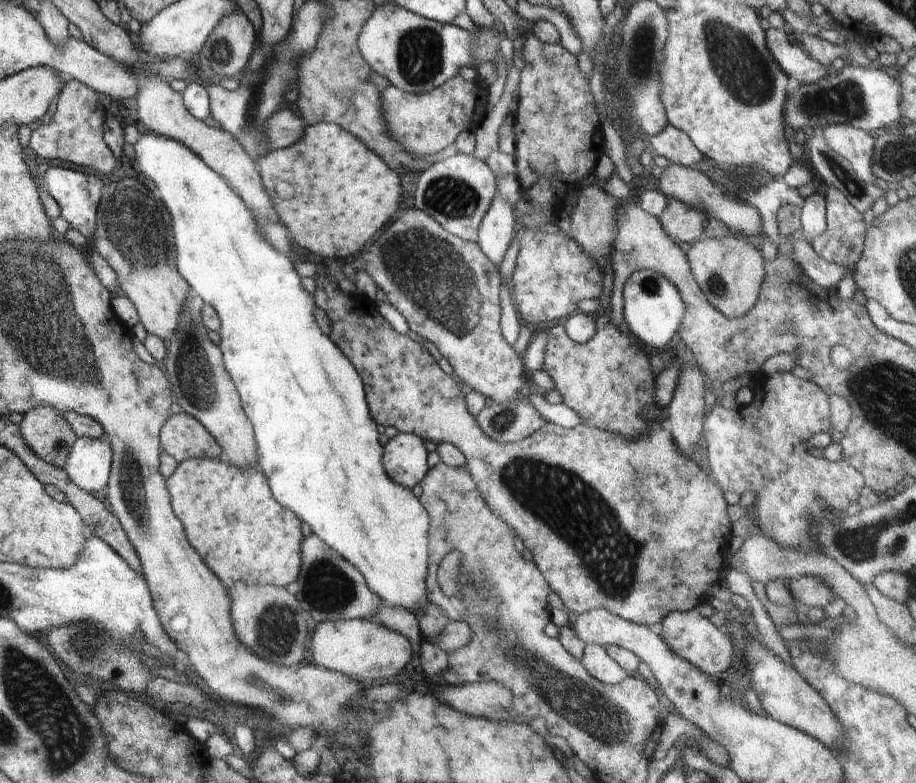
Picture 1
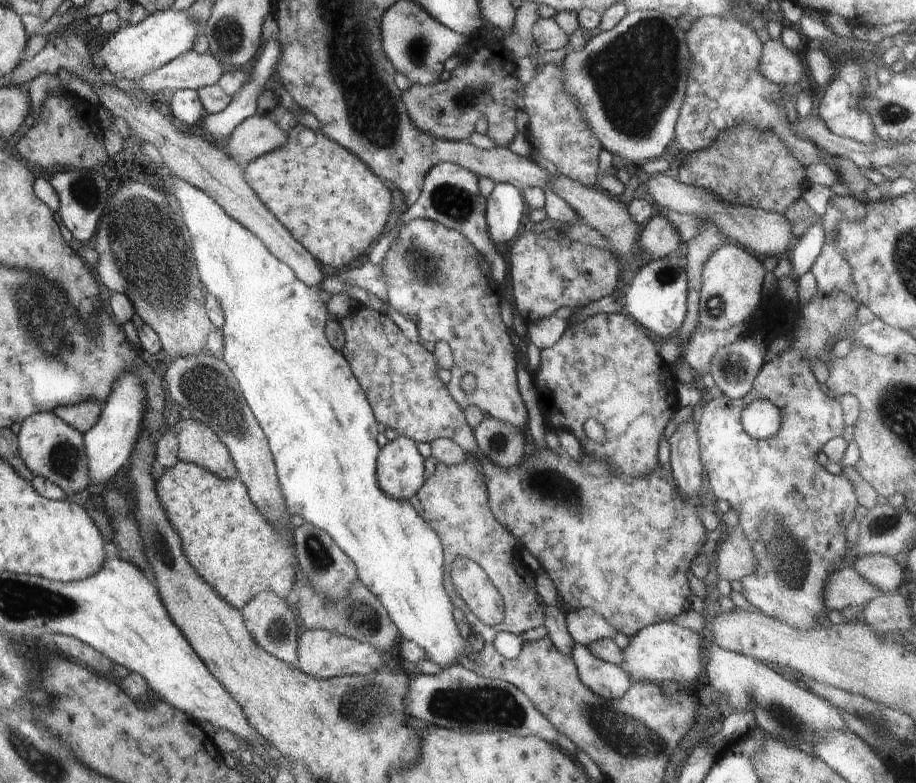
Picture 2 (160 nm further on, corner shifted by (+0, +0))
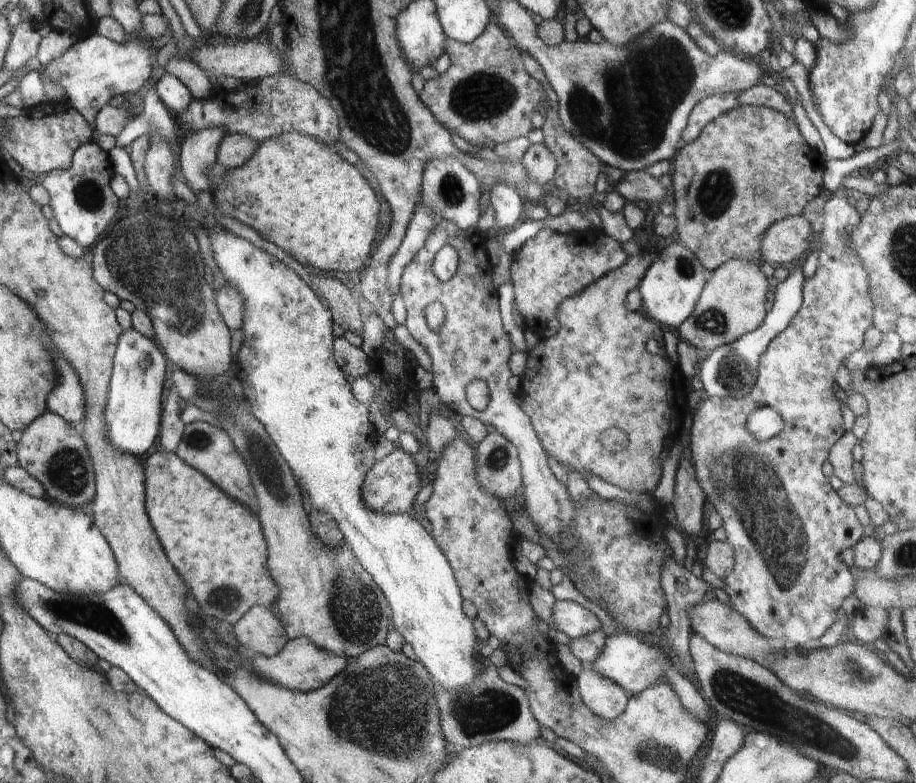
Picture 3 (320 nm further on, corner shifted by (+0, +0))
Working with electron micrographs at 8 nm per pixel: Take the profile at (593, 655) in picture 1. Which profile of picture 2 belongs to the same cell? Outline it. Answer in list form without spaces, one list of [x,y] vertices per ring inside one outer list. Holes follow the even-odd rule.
[[[575,642],[571,654],[581,683],[601,697],[619,699],[626,694],[631,678],[620,666],[593,655],[584,644]]]

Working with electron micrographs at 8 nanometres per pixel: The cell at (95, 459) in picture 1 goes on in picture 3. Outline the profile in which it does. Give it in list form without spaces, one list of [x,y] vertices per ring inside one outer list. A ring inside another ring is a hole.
[[[134,327],[124,329],[116,347],[109,400],[105,411],[107,433],[115,447],[142,456],[156,442],[156,436],[162,428],[160,426],[162,392],[168,384],[164,380],[164,374],[166,374],[166,358],[162,356],[162,352],[152,339]]]

